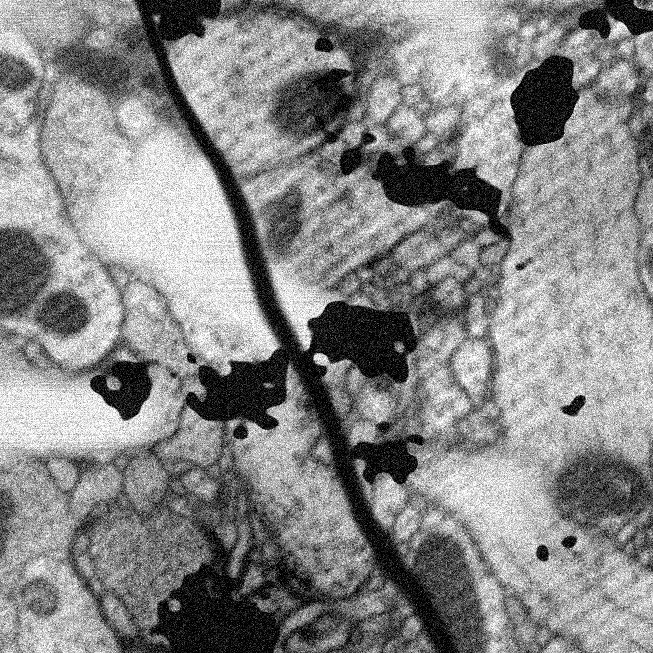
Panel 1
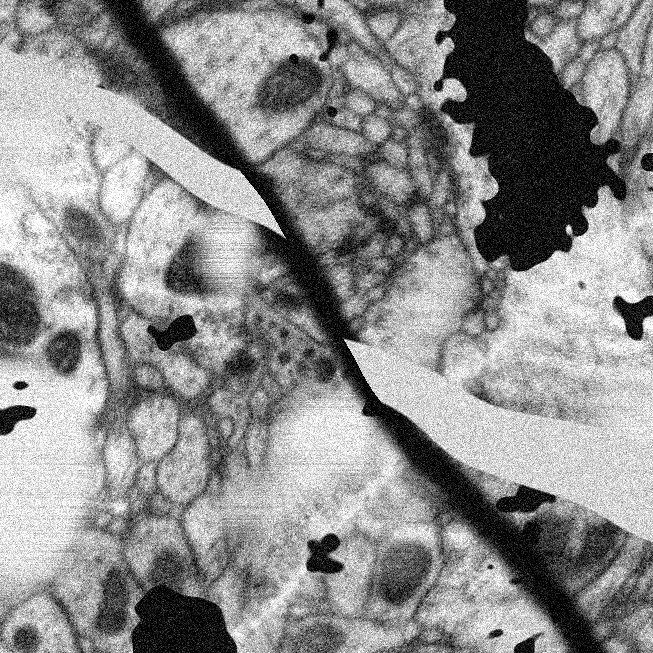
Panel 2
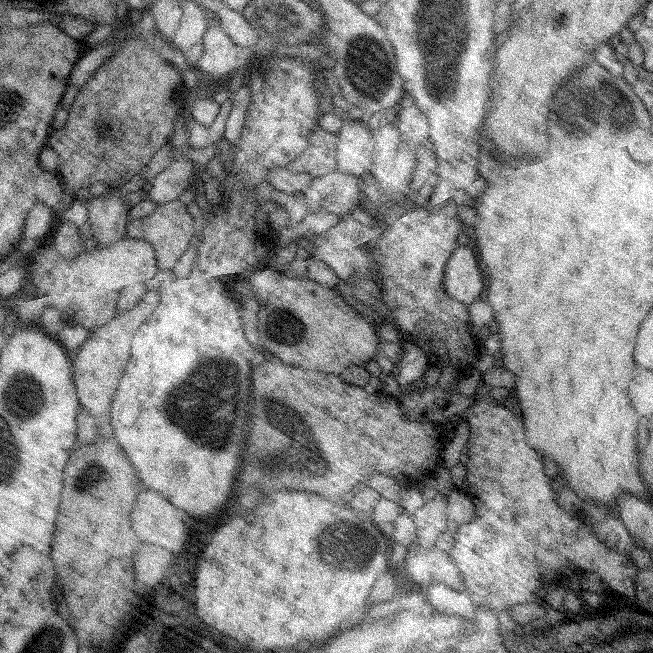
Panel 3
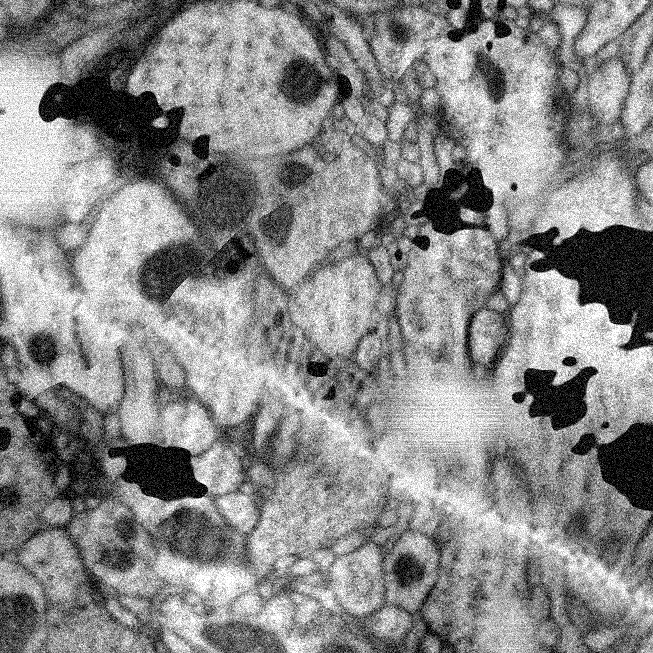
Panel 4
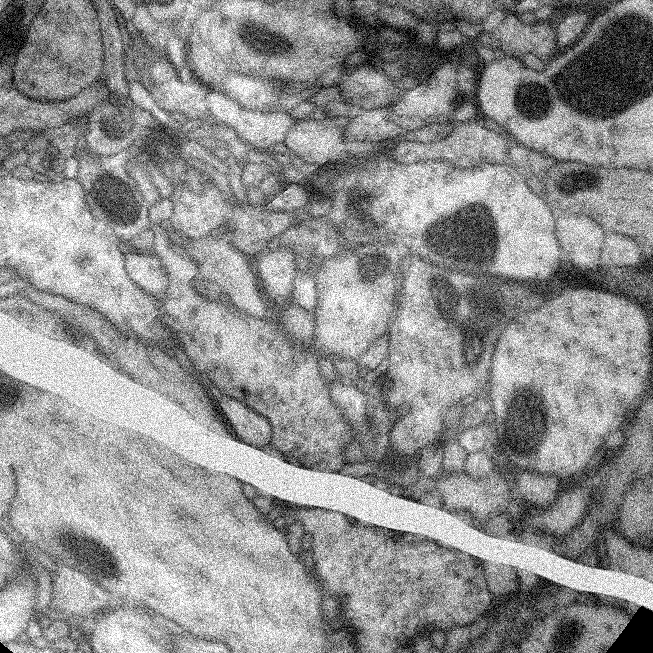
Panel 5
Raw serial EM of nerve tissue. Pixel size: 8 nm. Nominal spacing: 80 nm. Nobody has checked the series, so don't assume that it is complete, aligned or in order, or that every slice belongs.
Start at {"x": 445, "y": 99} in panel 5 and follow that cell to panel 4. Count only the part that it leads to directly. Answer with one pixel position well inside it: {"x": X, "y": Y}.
{"x": 190, "y": 430}

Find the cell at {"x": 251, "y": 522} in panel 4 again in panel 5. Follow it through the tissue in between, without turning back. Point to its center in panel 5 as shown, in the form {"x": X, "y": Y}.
{"x": 259, "y": 130}

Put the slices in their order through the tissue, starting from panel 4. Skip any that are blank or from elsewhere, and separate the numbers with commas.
4, 2, 5, 3, 1

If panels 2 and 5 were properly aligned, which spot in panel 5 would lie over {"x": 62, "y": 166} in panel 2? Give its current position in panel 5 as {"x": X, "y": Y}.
{"x": 645, "y": 206}

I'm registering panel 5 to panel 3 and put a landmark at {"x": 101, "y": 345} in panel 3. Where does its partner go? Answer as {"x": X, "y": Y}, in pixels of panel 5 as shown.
{"x": 464, "y": 137}

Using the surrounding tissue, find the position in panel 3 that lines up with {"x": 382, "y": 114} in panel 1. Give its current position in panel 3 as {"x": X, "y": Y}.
{"x": 413, "y": 525}

